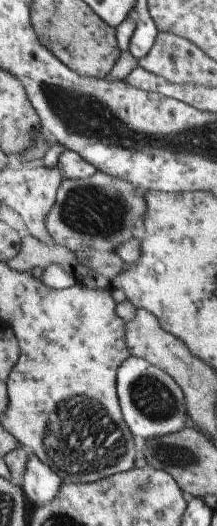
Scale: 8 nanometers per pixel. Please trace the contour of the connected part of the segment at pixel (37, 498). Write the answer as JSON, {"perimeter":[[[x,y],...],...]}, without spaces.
{"perimeter":[[[29,449],[28,462],[21,489],[32,506],[48,504],[63,485],[62,479]]]}

